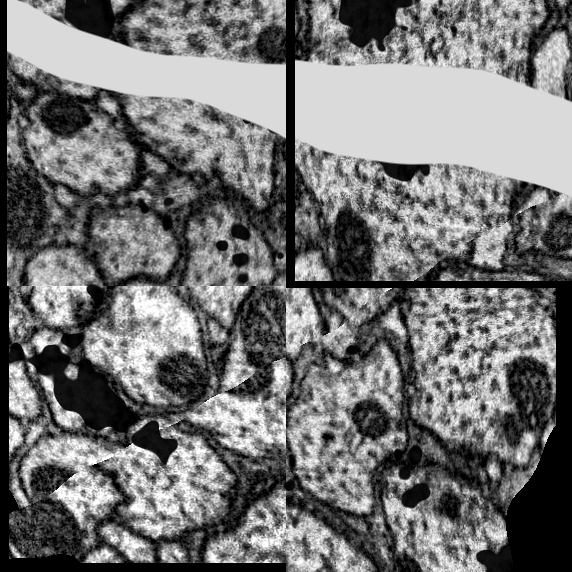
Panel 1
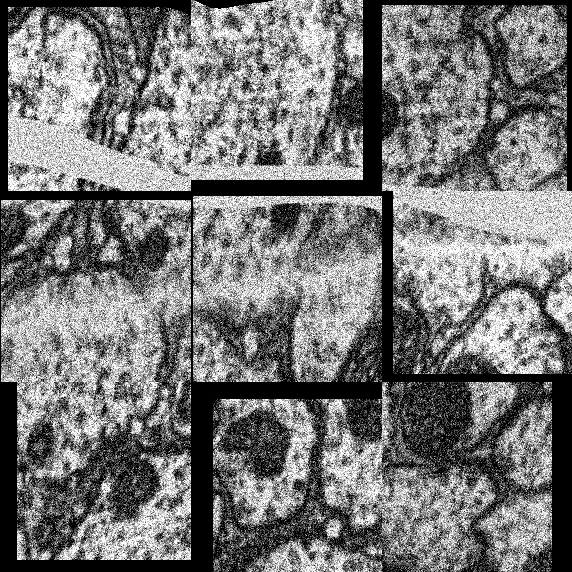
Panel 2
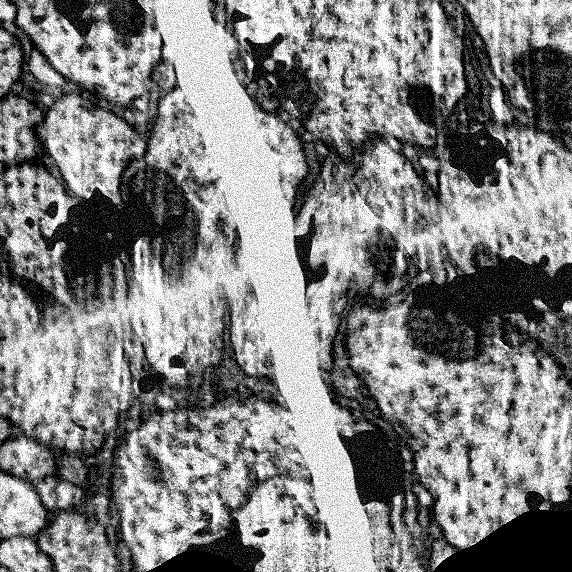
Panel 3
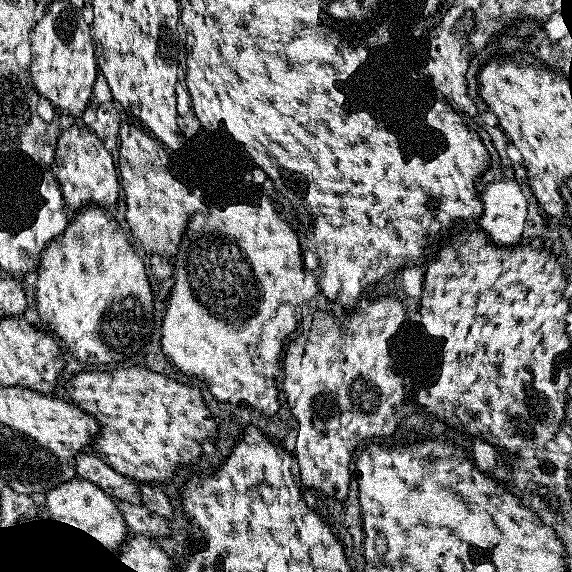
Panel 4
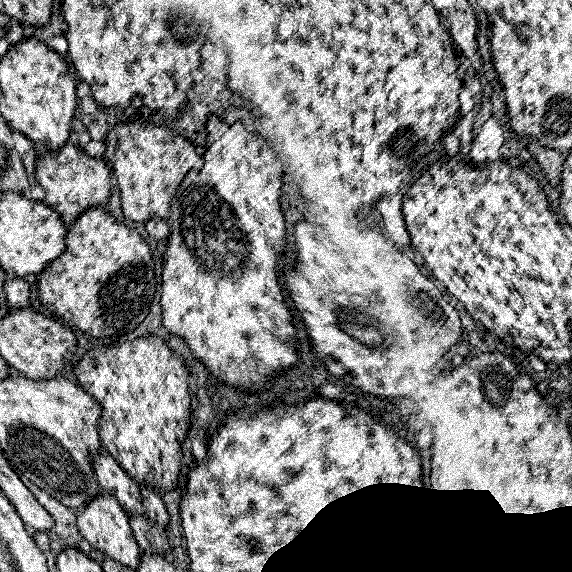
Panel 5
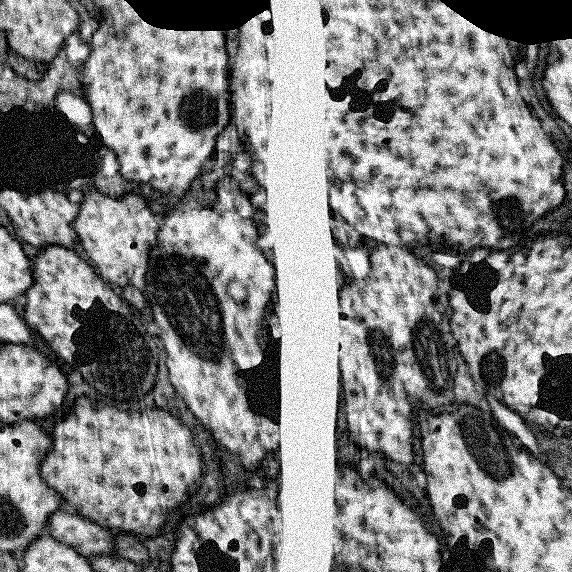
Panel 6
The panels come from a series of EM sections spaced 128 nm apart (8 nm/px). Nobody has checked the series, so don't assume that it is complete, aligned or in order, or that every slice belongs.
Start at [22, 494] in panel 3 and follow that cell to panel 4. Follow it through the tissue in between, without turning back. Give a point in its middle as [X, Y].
[82, 508]

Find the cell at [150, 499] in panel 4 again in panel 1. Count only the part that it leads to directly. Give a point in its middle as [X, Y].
[171, 557]

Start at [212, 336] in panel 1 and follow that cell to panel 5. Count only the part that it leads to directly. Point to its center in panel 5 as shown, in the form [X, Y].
[158, 230]

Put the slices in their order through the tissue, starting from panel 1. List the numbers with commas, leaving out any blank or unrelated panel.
1, 4, 5, 2, 6, 3

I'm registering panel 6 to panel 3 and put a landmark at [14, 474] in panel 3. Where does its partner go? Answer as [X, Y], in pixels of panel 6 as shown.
[53, 535]

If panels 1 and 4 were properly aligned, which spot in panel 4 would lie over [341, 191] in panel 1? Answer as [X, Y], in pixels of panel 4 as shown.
[275, 154]

